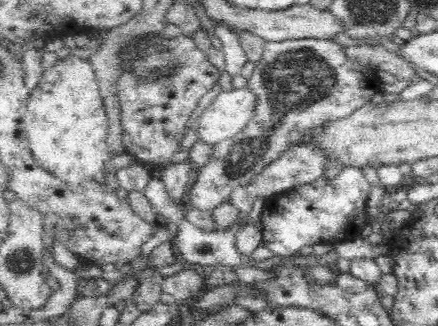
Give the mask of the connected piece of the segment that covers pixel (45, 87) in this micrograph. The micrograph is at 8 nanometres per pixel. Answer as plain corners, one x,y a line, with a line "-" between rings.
69,56
43,72
38,86
28,96
27,112
23,120
31,155
45,172
66,184
69,190
80,188
85,185
85,182
97,180
97,177
102,174
104,160
109,156
107,153
108,120
98,88
91,62
83,62
75,59
75,56

